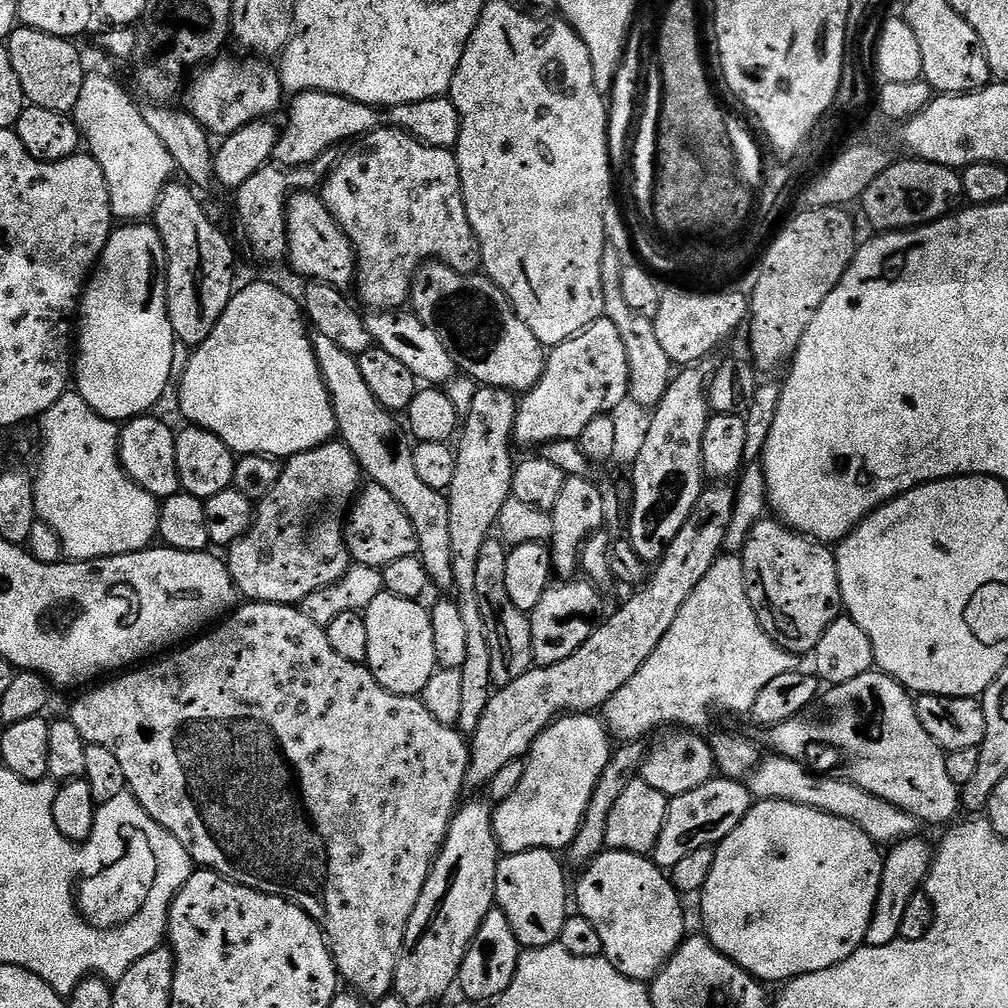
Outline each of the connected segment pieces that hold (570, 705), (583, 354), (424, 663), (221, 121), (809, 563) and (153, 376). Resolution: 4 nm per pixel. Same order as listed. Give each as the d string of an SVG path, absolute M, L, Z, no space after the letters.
M712 486L700 493L696 508L690 514L686 526L678 530L678 538L668 547L663 558L655 565L656 577L649 579L644 587L639 589L637 596L632 596L625 602L624 608L620 608L612 617L600 623L597 628L566 658L566 662L554 662L554 666L545 668L533 667L518 682L512 682L510 686L493 691L490 702L486 706L486 714L482 714L482 722L478 722L478 730L471 733L470 751L468 753L468 770L466 772L466 785L469 789L487 789L489 782L498 774L498 770L503 770L505 766L510 766L510 762L524 760L527 757L532 744L537 738L547 730L547 728L559 720L565 714L592 714L603 709L604 704L658 650L658 642L666 638L666 630L674 626L674 618L678 618L678 610L686 606L686 598L694 594L694 588L706 578L710 566L714 566L716 559L724 552L724 539L730 526L730 518L734 510L736 501L735 491L728 486Z
M603 318L594 321L577 336L572 336L566 342L555 345L547 353L542 378L529 392L519 397L516 405L515 443L532 448L535 444L541 444L541 446L555 444L558 440L579 441L582 430L586 430L590 422L605 414L615 413L615 408L623 400L629 399L629 382L630 362L626 358L626 345L622 342L622 334L618 334L614 322Z
M382 591L362 612L366 622L368 651L367 668L388 692L396 696L419 697L426 682L438 670L434 654L432 613L423 603Z
M217 57L205 65L193 81L189 81L184 92L186 110L211 135L225 138L244 126L260 119L267 119L279 106L284 91L279 71L270 68L267 61L260 58L244 62L236 58Z
M765 518L749 534L742 559L750 606L754 606L762 630L782 650L793 654L815 653L818 638L842 614L835 551L793 532L779 519Z
M128 222L120 227L108 237L104 253L100 255L78 305L78 347L74 352L74 388L99 416L117 422L127 422L136 419L137 416L151 413L152 407L163 398L164 391L170 386L173 353L178 349L178 341L168 317L168 259L158 230L148 222Z

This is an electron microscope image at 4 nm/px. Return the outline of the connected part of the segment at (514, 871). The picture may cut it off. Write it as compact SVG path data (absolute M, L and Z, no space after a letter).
M535 848L529 852L505 855L496 871L496 904L504 912L521 949L545 948L557 943L570 909L570 884L564 881L564 868L555 851Z

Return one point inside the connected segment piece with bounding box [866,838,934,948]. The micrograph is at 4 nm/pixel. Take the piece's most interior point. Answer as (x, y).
(905, 873)

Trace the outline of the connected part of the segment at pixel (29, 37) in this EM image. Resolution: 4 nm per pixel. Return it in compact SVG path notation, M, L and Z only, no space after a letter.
M17 26L12 29L6 41L10 62L14 62L14 74L22 82L24 99L33 108L71 113L78 98L86 75L84 60L75 48L73 41L66 36L46 34L42 30Z

